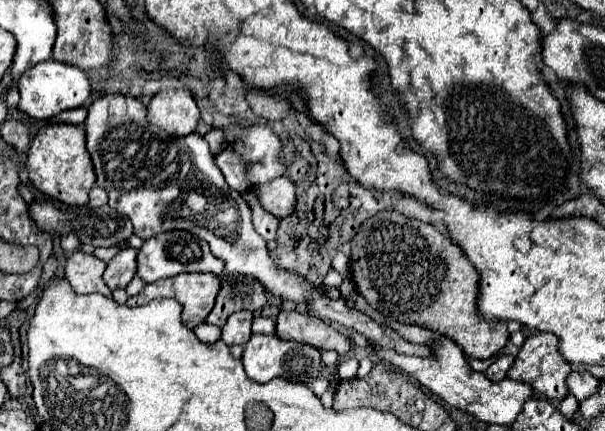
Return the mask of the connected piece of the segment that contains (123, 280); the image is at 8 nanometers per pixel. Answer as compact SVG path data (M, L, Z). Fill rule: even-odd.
M125 247L107 263L103 279L105 279L107 287L111 287L111 291L125 289L129 285L129 281L135 277L135 271L137 271L135 255L137 255L137 251L133 247Z

